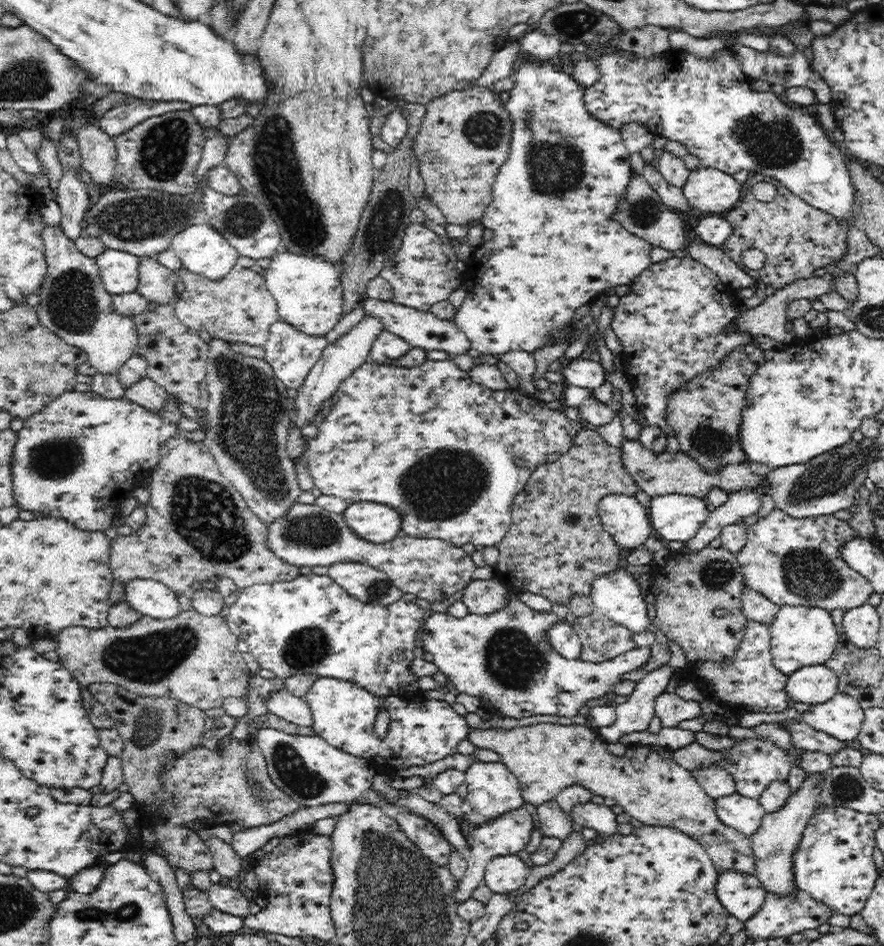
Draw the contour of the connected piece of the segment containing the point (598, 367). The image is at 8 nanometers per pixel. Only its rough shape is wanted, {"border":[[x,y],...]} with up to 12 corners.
{"border":[[572,359],[560,369],[568,385],[594,390],[604,384],[604,368]]}

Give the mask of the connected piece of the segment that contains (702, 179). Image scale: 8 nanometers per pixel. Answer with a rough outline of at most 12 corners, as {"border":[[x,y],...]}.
{"border":[[718,169],[691,171],[690,207],[717,215],[737,207],[743,185]]}

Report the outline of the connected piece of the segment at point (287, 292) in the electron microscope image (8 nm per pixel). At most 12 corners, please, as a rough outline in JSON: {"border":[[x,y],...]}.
{"border":[[279,250],[264,276],[280,320],[324,337],[343,317],[338,266]]}

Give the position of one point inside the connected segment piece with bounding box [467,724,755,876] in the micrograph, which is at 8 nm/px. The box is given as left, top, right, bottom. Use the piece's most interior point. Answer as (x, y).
(545, 758)

